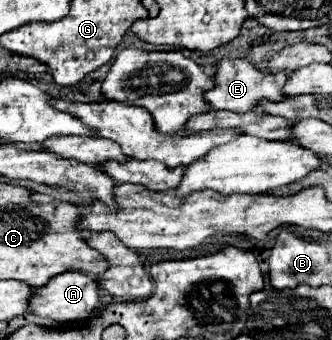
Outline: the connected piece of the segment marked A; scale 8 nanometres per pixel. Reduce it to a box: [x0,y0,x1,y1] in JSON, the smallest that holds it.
[30,272,100,324]

